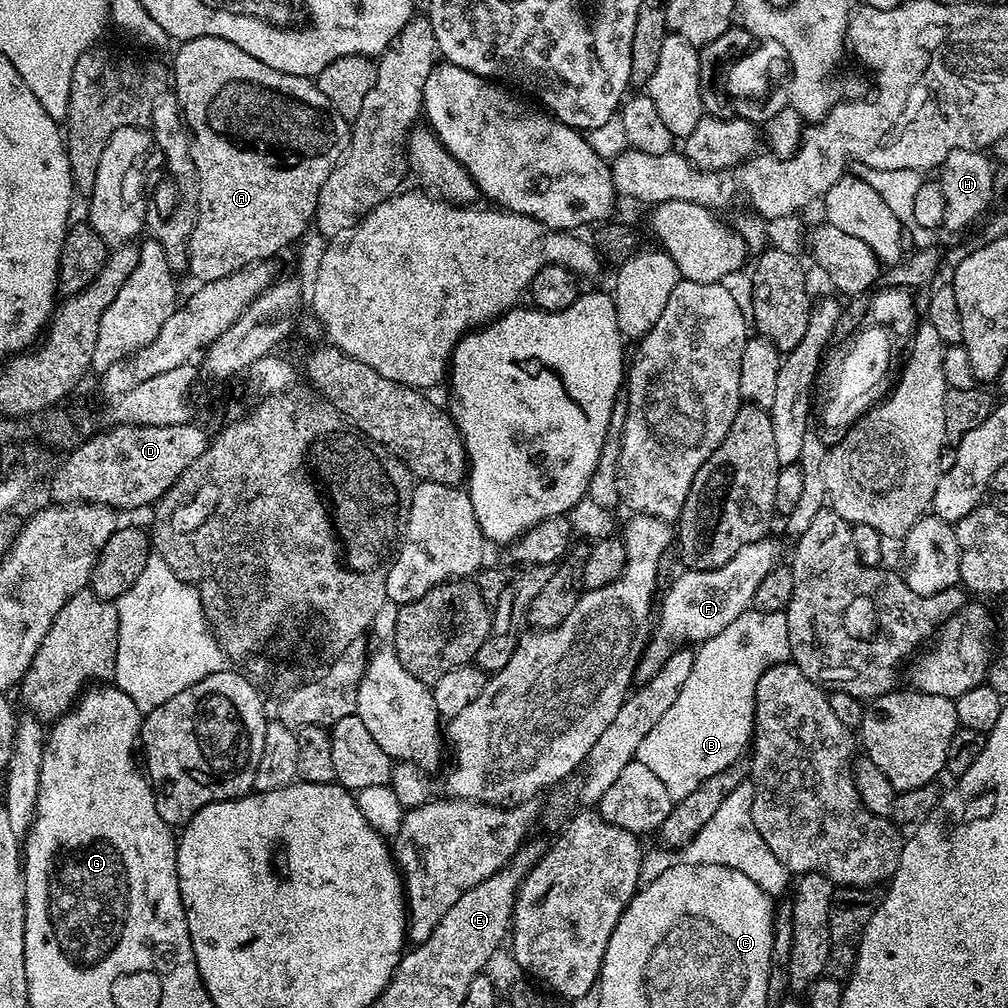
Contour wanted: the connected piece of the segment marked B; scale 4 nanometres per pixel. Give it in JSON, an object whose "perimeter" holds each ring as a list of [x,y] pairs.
{"perimeter":[[[746,611],[740,617],[734,619],[734,622],[726,629],[719,631],[718,634],[701,643],[695,649],[694,655],[694,666],[690,668],[690,678],[686,678],[686,686],[682,686],[682,690],[678,692],[678,699],[674,702],[674,706],[670,706],[670,710],[666,710],[666,714],[662,714],[662,719],[658,722],[658,726],[654,726],[654,730],[650,730],[650,734],[646,734],[646,738],[642,740],[642,746],[638,746],[636,751],[636,759],[640,760],[642,766],[646,766],[660,779],[666,786],[666,790],[670,790],[673,801],[685,800],[686,797],[693,794],[694,790],[698,790],[708,778],[718,775],[720,772],[726,771],[727,768],[735,765],[740,760],[739,756],[743,752],[745,755],[756,726],[756,691],[758,690],[758,680],[762,678],[762,674],[770,666],[783,664],[790,657],[790,638],[788,637],[788,627],[786,626],[784,613]]]}

